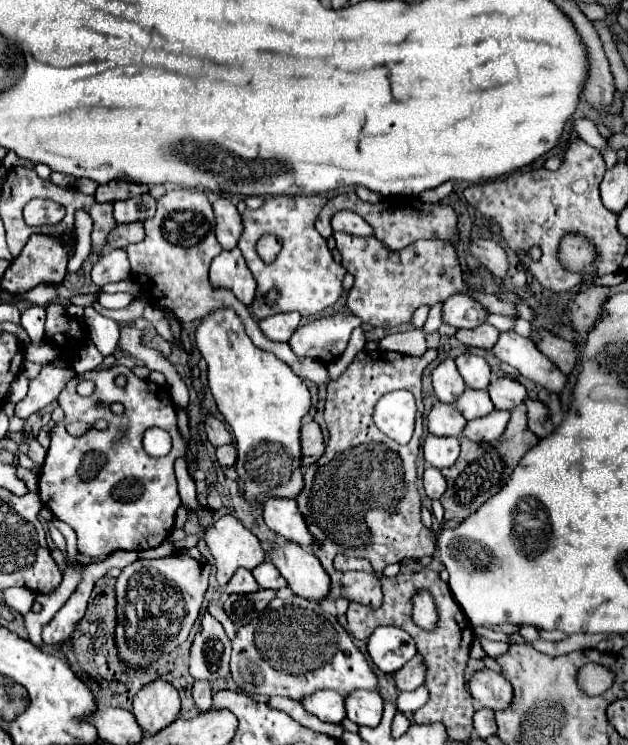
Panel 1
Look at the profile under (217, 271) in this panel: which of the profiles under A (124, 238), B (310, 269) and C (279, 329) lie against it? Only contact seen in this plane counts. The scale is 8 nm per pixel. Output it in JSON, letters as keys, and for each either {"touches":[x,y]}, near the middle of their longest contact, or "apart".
{"A":"apart","B":{"touches":[251,274]},"C":"apart"}

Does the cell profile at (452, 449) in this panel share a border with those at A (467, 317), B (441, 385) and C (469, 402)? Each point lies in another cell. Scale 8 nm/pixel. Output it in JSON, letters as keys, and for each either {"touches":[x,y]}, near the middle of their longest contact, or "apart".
{"A":"apart","B":"apart","C":"apart"}

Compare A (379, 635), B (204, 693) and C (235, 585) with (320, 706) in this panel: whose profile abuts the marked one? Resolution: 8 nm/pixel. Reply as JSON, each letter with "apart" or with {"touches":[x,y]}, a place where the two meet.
{"A":"apart","B":"apart","C":"apart"}

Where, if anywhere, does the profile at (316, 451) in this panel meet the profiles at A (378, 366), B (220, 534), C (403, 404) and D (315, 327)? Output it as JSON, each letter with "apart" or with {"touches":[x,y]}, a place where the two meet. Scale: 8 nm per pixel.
{"A":{"touches":[318,458]},"B":"apart","C":"apart","D":"apart"}

